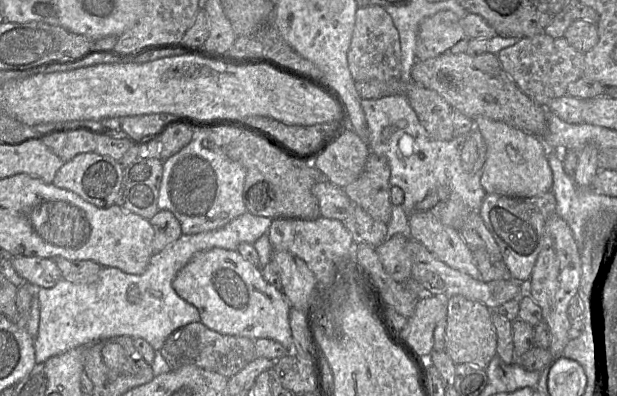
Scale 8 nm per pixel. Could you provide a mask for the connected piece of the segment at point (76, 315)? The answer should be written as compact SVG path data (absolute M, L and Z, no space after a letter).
M249 212L233 219L217 230L198 234L182 234L159 253L154 253L143 274L126 274L114 267L102 267L92 283L76 284L61 279L52 288L36 288L39 302L39 327L33 339L35 362L63 354L81 345L117 336L142 338L155 350L150 364L153 375L170 372L170 368L158 351L170 334L193 322L200 322L196 307L180 298L172 287L177 273L199 252L222 248L236 251L241 243L251 245L265 234L271 218L258 217Z

